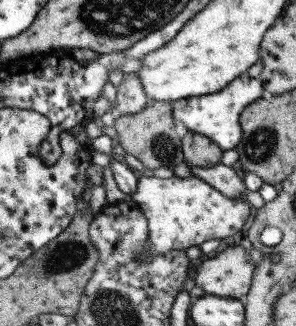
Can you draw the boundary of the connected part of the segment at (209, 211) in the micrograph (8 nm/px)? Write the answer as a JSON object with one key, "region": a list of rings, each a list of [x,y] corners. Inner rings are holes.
{"region":[[[196,177],[138,178],[131,199],[148,221],[147,253],[164,255],[174,249],[188,249],[210,239],[224,239],[246,230],[250,205],[244,197],[226,197],[209,183]]]}

